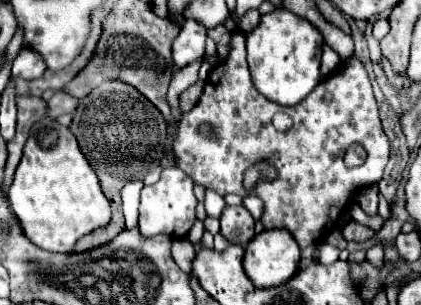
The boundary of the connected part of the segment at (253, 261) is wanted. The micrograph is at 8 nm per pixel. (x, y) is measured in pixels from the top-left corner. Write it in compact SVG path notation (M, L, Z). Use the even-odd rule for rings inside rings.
M264 229L246 245L244 269L256 287L286 283L300 263L300 247L286 229Z

